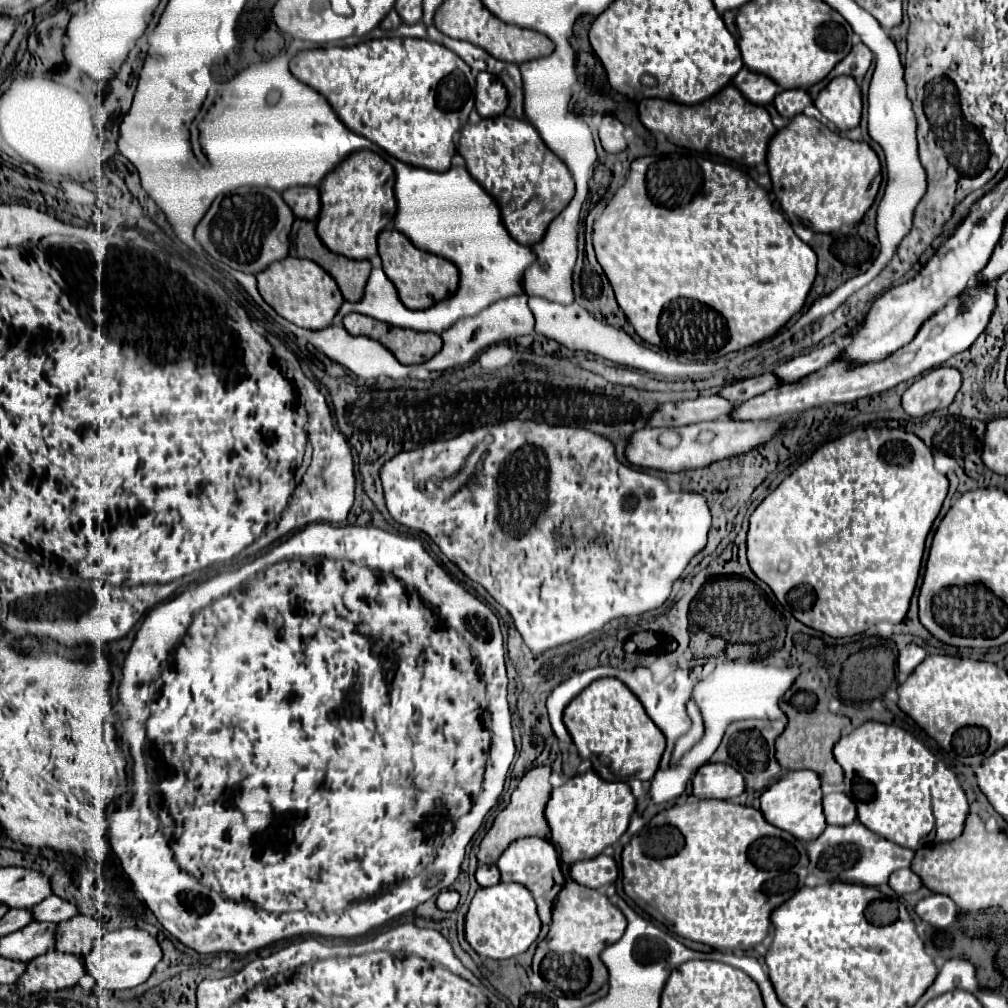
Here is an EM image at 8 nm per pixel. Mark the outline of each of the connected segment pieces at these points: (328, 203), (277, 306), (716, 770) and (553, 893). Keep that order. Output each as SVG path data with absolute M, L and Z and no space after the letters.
M358 150L346 156L340 166L324 176L320 190L320 214L316 232L320 240L336 254L354 260L376 256L378 234L384 230L396 212L394 202L394 168L372 150Z
M292 256L274 262L258 274L258 292L282 318L308 330L330 326L332 318L344 302L334 278L328 276L326 270L322 270L316 262Z
M708 762L694 774L692 792L696 798L730 800L744 792L744 778L728 764Z
M544 838L516 840L500 856L498 868L500 868L500 874L502 874L502 882L518 882L518 884L522 884L530 890L530 894L534 896L534 900L538 904L538 914L540 914L542 924L550 924L552 902L564 886L564 876L560 872L560 862L558 862L558 854L556 854L554 844L544 840Z

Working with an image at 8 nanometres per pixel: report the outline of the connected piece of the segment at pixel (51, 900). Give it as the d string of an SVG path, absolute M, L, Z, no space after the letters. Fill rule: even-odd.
M48 896L42 904L34 906L30 912L34 914L32 918L36 922L52 922L52 924L56 924L56 922L62 922L64 918L72 918L78 910L76 910L74 904L70 904L70 902L66 902L66 900L58 898L58 896Z

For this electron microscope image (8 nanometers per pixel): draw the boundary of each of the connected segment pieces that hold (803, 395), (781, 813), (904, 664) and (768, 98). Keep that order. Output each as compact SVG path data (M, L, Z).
M984 286L984 290L976 290L976 294L968 294L968 288L966 288L960 296L952 298L944 306L944 310L928 318L908 346L896 350L884 362L872 362L862 366L850 366L848 362L832 362L826 368L814 374L808 374L808 378L802 378L794 386L778 386L778 388L766 390L764 394L758 394L756 398L736 404L736 410L732 410L730 418L744 420L744 422L754 422L754 420L760 422L760 420L770 420L778 416L796 416L804 410L818 408L824 404L844 404L864 396L886 392L898 386L900 382L916 378L924 370L930 370L950 360L952 356L964 352L966 348L970 348L970 344L984 332L986 324L990 322L990 314L994 306L996 306L994 294L988 292L988 286Z
M796 770L788 772L784 778L774 782L764 794L760 796L760 810L772 826L790 832L800 842L810 842L824 832L826 820L822 812L822 790L820 778L812 770Z
M908 644L898 656L898 670L902 674L910 674L922 662L922 658L924 658L924 650L916 644Z
M746 66L740 70L740 74L736 74L732 84L744 94L744 98L748 98L748 102L758 104L758 106L770 104L778 92L778 86L768 76L756 74L748 70Z

